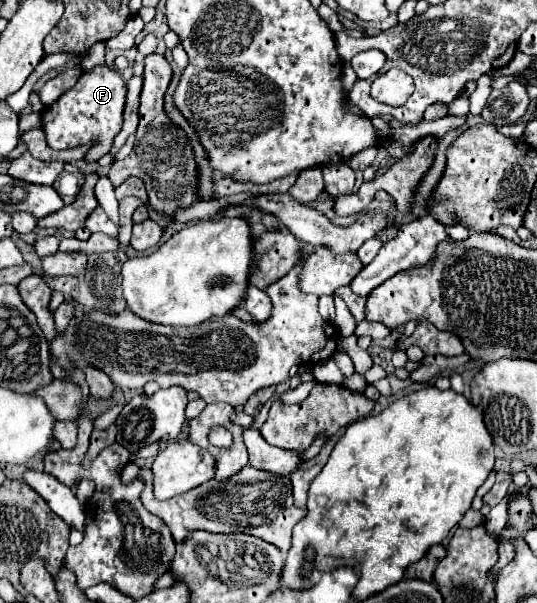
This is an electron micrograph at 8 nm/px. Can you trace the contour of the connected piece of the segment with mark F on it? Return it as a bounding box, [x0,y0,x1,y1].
[41,65,127,163]

